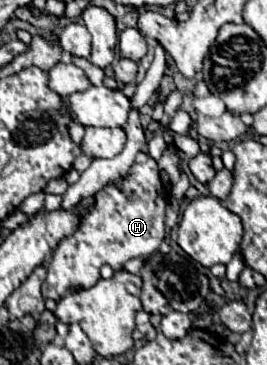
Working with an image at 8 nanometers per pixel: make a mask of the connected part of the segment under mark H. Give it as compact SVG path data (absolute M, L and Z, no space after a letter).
M153 158L135 162L121 182L107 184L97 192L95 208L83 218L81 228L71 238L65 238L47 262L43 296L57 302L71 290L91 288L97 284L103 264L109 264L119 272L127 260L151 256L165 238L165 196L169 196L169 188L163 184Z

